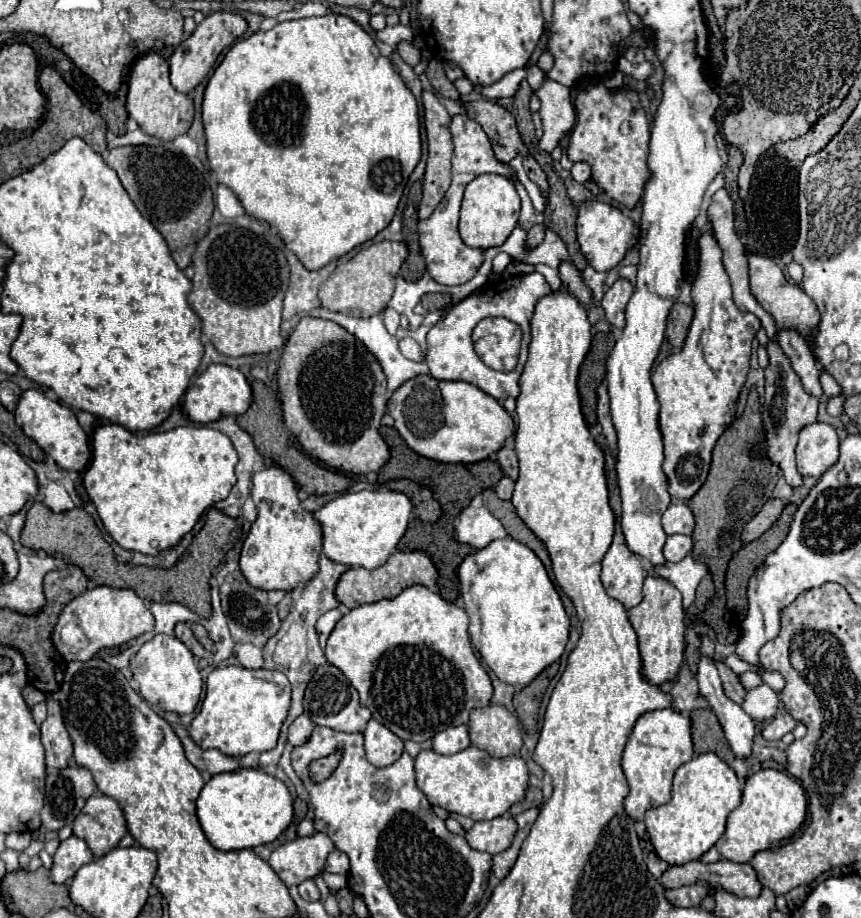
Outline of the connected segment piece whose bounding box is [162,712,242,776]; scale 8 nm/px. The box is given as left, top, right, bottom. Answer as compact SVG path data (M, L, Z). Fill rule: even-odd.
M166 712L166 714L162 714L162 718L164 718L168 724L172 724L174 732L178 734L178 738L180 738L184 750L186 750L188 762L190 762L194 768L198 768L200 772L208 772L210 776L216 776L216 774L220 774L220 772L234 772L234 770L242 768L240 758L226 756L226 754L222 754L220 750L204 750L204 748L200 748L198 744L194 744L194 740L188 736L186 728L182 726L182 722L180 722L180 718L178 718L176 714Z

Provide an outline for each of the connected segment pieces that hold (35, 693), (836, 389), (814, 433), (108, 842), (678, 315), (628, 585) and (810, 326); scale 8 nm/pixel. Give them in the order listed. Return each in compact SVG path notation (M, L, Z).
M28 684L28 686L24 688L24 700L26 700L28 706L34 706L34 704L38 704L38 702L44 702L46 696L44 696L40 690L36 690L34 686Z
M820 370L820 376L818 376L818 380L820 380L820 386L822 386L822 390L824 390L824 394L830 398L830 396L836 396L836 394L840 394L840 386L836 384L836 380L828 374L828 372L824 372L824 370Z
M814 422L800 430L796 466L802 476L820 478L838 460L838 434L830 424Z
M94 792L74 820L74 834L88 844L96 858L116 848L126 832L120 804L102 792Z
M676 302L670 310L670 316L668 316L668 328L666 328L666 338L668 342L680 350L686 336L688 336L688 328L692 324L692 318L694 318L694 308L690 304L680 304Z
M612 544L602 560L602 584L610 598L618 600L626 610L642 602L644 568L642 560L624 544Z
M750 254L748 256L748 278L750 278L750 292L752 296L758 300L758 304L772 314L772 318L776 320L778 328L798 328L798 332L802 336L810 334L816 330L816 324L820 320L818 308L814 304L814 300L798 286L790 284L782 270L766 256L758 256L758 254Z

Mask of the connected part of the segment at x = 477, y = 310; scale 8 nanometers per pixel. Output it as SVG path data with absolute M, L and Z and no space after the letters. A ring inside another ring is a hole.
M538 272L532 274L516 274L510 278L506 288L494 286L482 294L472 294L468 298L464 298L462 302L454 304L448 314L432 326L432 330L428 332L428 352L426 352L426 362L430 368L430 376L436 380L450 380L450 382L470 382L474 386L478 386L482 392L486 392L488 396L496 398L496 400L504 400L504 398L516 398L520 394L518 388L518 378L522 374L526 356L528 356L528 344L530 344L530 318L534 312L534 304L538 302L538 298L542 298L544 294L550 292L550 286L546 284L544 276ZM488 316L506 316L508 320L516 322L522 332L522 350L520 350L518 364L512 372L496 372L492 368L488 368L478 354L472 348L472 330L474 326L488 318Z

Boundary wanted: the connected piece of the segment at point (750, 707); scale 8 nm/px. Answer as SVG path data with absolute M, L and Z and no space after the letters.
M760 684L746 692L742 710L754 720L770 720L778 710L778 696L766 684Z

